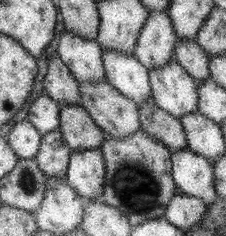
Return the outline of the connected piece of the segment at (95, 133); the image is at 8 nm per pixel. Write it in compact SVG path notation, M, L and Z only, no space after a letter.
M62 104L59 129L71 151L101 147L108 137L89 112L78 104Z

